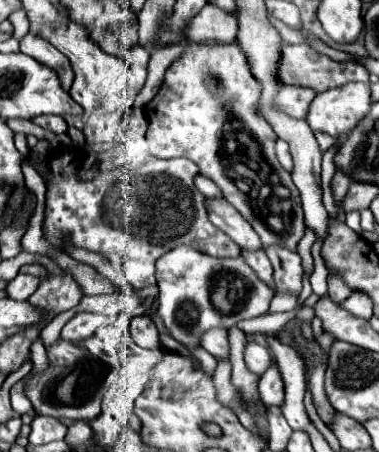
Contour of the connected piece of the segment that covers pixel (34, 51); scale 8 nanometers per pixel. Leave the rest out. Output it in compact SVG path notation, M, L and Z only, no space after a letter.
M29 31L21 39L21 53L33 57L35 61L41 61L43 65L49 65L51 69L55 69L57 75L59 75L59 81L61 81L63 89L69 91L69 87L71 87L71 83L75 79L73 69L71 69L71 63L47 39L43 39L41 35L35 35L35 33Z

